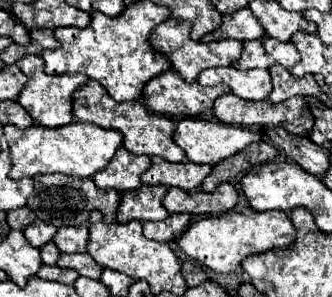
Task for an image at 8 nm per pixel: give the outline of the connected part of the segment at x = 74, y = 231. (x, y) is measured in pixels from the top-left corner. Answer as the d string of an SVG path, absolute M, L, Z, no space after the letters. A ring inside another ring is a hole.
M87 225L61 227L61 229L55 233L53 243L57 245L57 249L59 249L61 253L83 253L83 251L85 251L87 235L89 235Z

